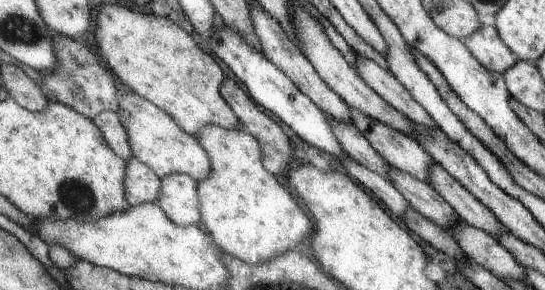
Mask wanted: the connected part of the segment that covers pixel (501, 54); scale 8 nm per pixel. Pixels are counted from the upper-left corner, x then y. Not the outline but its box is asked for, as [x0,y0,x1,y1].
[462,25,519,75]

